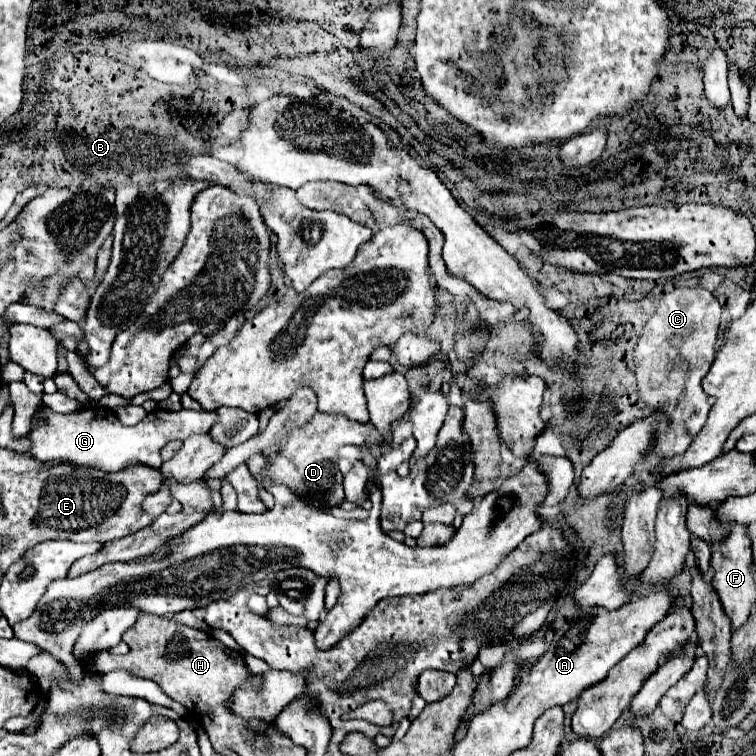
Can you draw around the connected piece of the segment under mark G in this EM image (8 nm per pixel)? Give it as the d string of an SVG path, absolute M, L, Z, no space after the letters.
M43 405L43 407L37 407L37 411L33 413L33 419L31 419L31 431L27 435L31 441L31 447L27 449L27 455L31 455L33 459L39 459L41 463L59 461L59 463L93 467L93 469L101 469L101 471L119 471L131 463L143 463L143 465L159 469L163 463L159 451L163 449L165 443L169 443L173 439L185 439L193 433L207 433L211 429L211 425L215 423L215 419L217 419L217 413L213 413L213 411L209 413L209 411L181 409L181 411L173 413L173 411L165 411L165 409L155 409L155 411L147 413L147 417L141 423L137 423L133 427L125 427L115 419L115 413L105 407L87 407L87 409L73 411L73 413L57 413L51 407Z

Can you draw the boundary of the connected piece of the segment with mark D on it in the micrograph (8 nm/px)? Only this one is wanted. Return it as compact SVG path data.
M315 413L313 419L305 423L303 427L291 429L287 441L281 445L275 457L267 459L267 465L257 479L261 501L269 493L265 483L271 483L271 485L287 485L309 507L313 507L313 503L321 507L323 511L331 507L339 507L345 501L345 495L343 495L343 483L341 483L343 475L337 469L337 449L341 445L351 445L351 443L357 443L361 447L381 445L381 435L371 423L363 425L357 421L349 421L341 415Z

